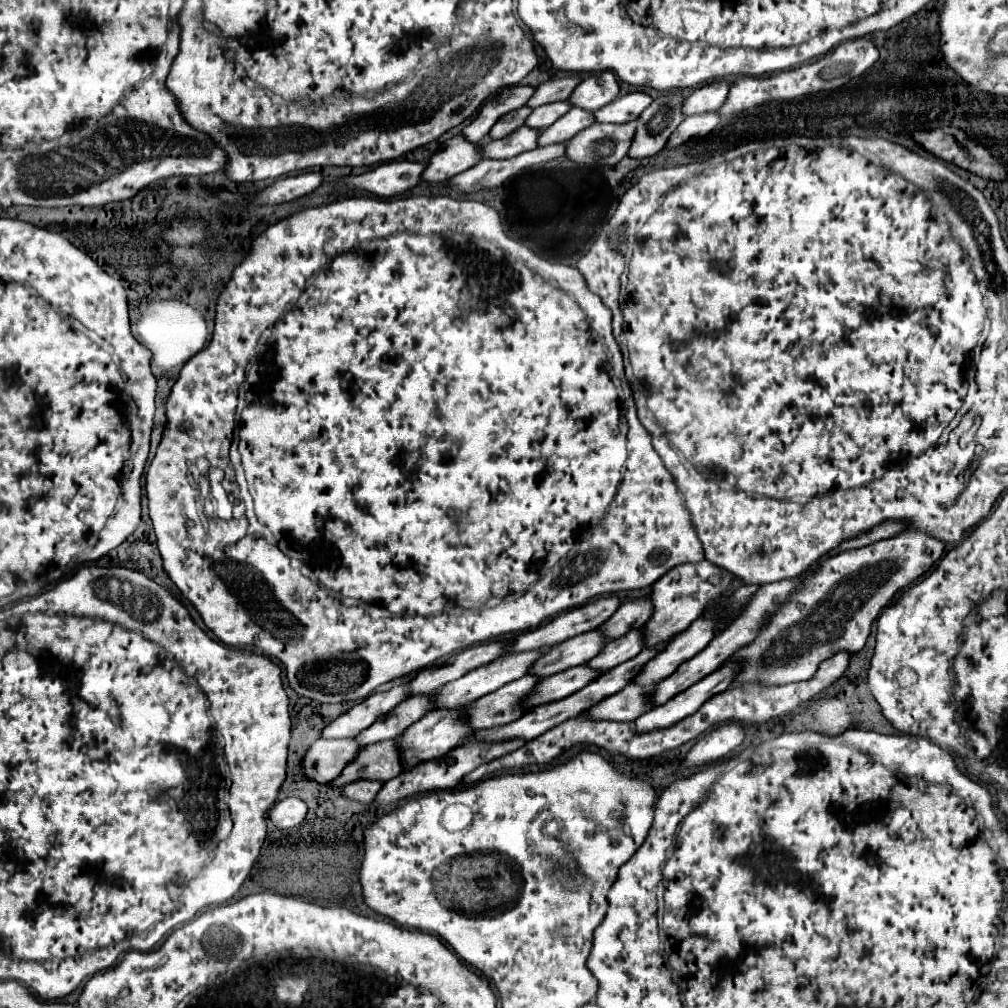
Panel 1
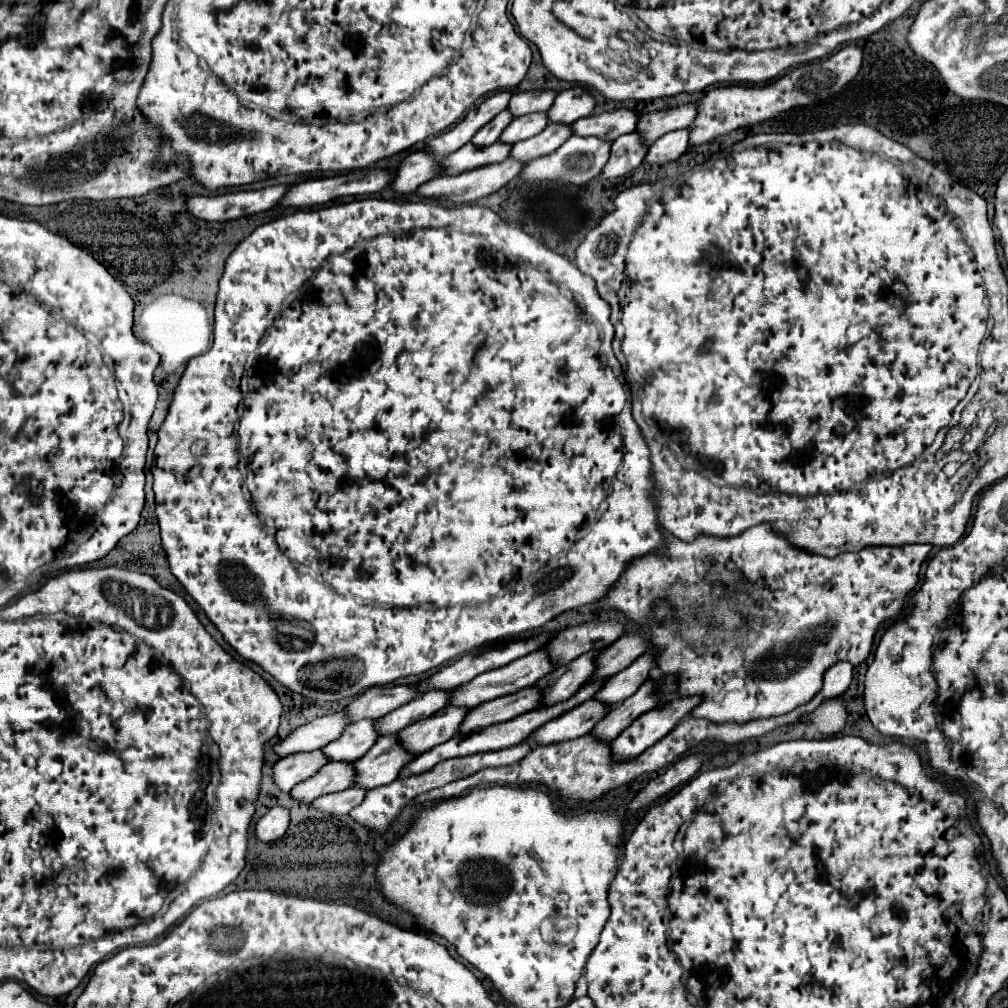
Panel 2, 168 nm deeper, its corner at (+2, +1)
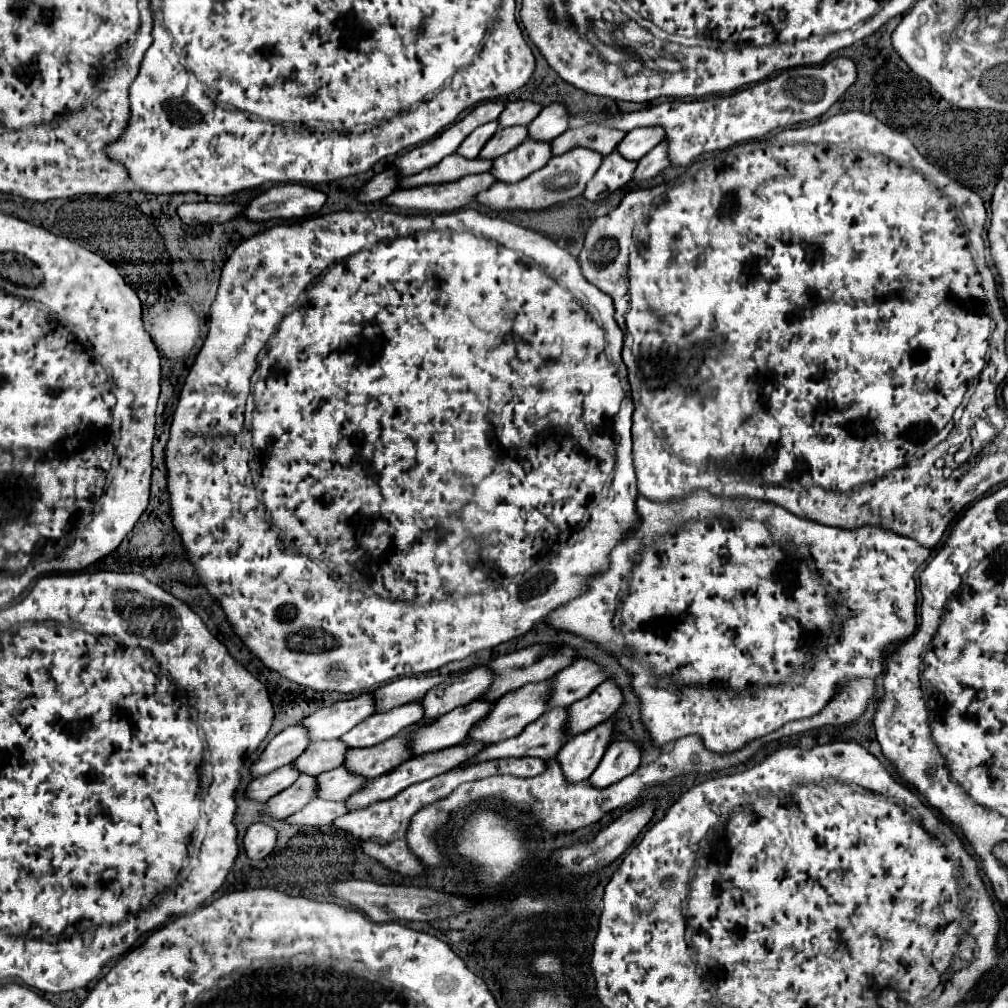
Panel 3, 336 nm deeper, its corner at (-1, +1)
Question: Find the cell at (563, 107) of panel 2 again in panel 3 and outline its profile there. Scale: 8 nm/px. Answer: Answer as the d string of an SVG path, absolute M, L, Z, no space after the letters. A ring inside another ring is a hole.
M559 103L543 107L541 113L527 125L529 137L535 141L553 141L567 129L567 109Z

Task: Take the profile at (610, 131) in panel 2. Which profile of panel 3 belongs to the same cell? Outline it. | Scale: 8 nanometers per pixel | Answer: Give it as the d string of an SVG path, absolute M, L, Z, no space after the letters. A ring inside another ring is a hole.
M587 123L585 127L579 127L579 129L567 129L555 141L551 141L551 149L553 149L553 155L561 155L561 153L567 153L567 149L587 147L605 157L607 153L613 153L613 149L623 137L625 133L611 129L607 125Z

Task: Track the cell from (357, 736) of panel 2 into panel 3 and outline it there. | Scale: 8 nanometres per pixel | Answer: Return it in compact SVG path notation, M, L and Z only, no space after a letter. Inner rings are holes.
M339 739L315 741L299 755L299 759L295 759L293 765L303 775L317 775L317 773L341 767L345 759L345 751L347 751L347 745L341 743Z

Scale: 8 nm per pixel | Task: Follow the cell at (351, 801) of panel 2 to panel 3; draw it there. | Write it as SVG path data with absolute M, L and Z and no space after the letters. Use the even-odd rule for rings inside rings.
M313 799L311 803L307 803L301 811L297 811L295 815L287 817L285 821L289 825L303 825L303 827L323 827L329 825L333 819L337 819L339 815L347 813L347 807L343 801L335 803L335 801L323 801L323 799Z

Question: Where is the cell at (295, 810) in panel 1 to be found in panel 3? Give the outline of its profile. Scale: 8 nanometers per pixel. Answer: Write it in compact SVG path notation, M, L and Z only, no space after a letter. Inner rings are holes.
M253 823L245 837L243 837L243 849L249 859L263 859L269 855L275 847L277 831L265 823Z

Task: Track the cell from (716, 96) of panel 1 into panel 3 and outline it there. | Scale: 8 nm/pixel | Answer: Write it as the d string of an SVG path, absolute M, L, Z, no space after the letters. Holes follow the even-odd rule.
M641 127L641 129L633 129L631 133L627 133L615 149L621 157L631 159L631 161L639 161L661 139L663 139L663 129L661 127L653 127L653 129L651 127Z

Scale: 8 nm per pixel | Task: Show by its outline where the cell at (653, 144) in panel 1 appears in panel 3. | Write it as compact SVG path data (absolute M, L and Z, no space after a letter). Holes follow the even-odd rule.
M613 151L611 155L603 157L603 165L597 169L595 177L587 183L583 197L587 201L597 201L605 191L609 195L609 193L621 189L623 185L627 185L631 181L635 167L637 167L635 161L627 161L619 153Z

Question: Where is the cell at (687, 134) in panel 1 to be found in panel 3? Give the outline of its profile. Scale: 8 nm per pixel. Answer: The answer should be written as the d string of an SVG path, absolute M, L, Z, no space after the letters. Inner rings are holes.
M659 143L657 147L653 147L643 159L637 161L637 169L633 173L635 181L647 181L653 179L657 173L661 173L665 167L669 167L669 159L667 159L667 147L663 143Z

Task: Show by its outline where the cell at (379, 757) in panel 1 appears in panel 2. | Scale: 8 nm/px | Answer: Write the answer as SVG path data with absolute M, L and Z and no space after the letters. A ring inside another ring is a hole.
M334 761L330 765L324 765L314 777L298 783L290 795L302 803L312 803L314 799L336 793L342 789L352 787L356 781L356 769L350 761Z

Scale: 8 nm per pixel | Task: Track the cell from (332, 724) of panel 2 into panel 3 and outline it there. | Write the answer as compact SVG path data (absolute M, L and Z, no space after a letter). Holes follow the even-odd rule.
M301 725L287 727L285 731L275 735L269 741L269 745L263 749L263 753L253 761L251 775L253 777L267 775L267 773L271 773L283 765L289 765L307 749L309 743L311 741L307 737L307 731Z

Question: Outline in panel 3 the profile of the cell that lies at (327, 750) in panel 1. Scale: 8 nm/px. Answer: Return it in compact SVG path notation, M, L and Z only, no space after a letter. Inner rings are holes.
M289 763L289 765L281 767L281 769L275 769L275 771L269 773L269 775L263 775L263 777L253 779L253 783L247 785L245 795L247 795L247 799L251 799L251 801L263 803L263 801L271 799L275 793L283 791L287 785L293 785L297 777L299 777L299 773L295 771L293 763Z

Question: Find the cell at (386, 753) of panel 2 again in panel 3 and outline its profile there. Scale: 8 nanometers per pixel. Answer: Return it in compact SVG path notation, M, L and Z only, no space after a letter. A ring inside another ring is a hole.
M345 767L331 769L327 773L317 775L315 797L327 799L327 801L345 801L349 795L359 791L363 783L365 783L363 777L355 777L347 773Z

